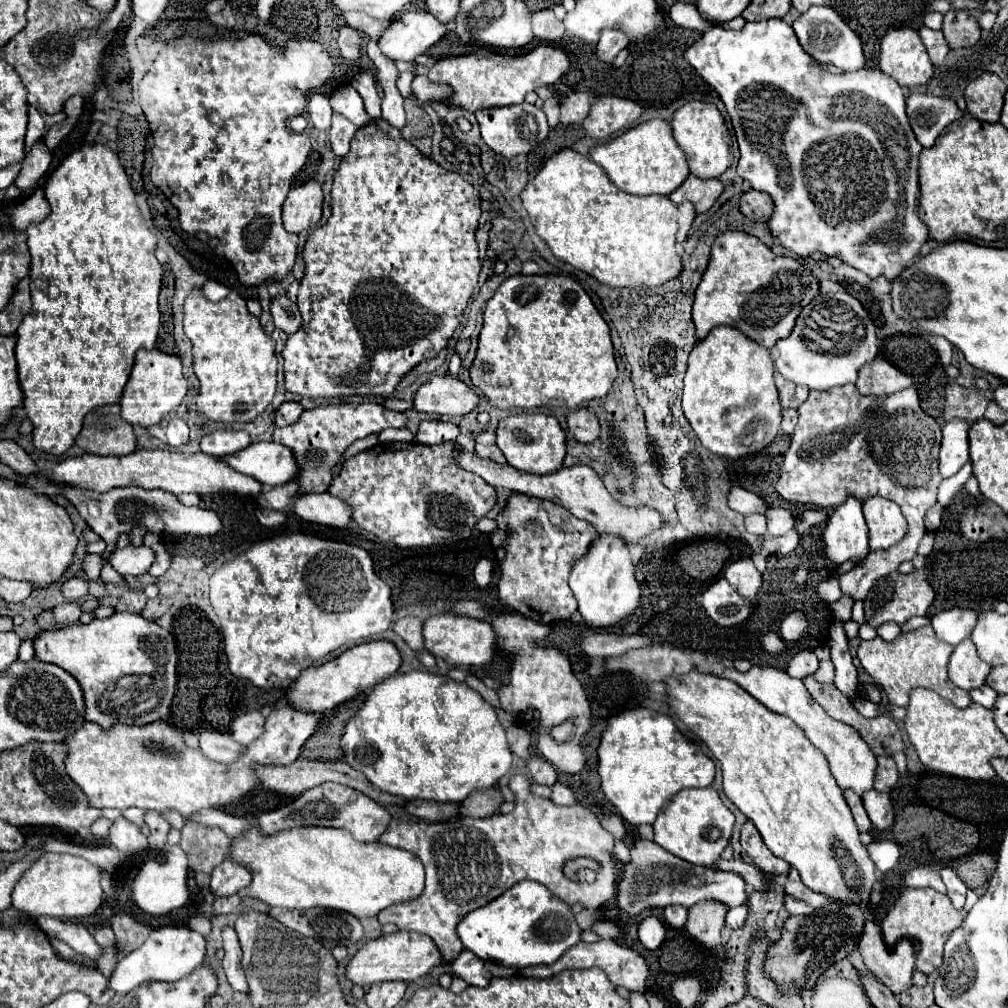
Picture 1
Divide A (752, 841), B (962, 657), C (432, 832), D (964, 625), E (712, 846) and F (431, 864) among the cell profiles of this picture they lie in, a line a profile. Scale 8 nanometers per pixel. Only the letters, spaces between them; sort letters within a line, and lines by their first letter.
A
B
C F
D
E

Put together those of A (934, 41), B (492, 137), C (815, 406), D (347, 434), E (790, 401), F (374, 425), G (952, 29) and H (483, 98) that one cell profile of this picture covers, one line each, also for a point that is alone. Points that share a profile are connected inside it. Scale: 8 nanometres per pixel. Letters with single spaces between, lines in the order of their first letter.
A
B
C
D F
E
G
H

